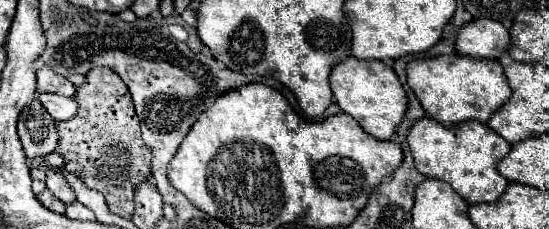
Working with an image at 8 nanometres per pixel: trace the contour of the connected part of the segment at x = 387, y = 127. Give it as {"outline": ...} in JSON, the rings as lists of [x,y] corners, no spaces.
{"outline":[[[346,57],[346,61],[338,63],[330,73],[330,87],[340,109],[354,117],[364,131],[376,139],[392,139],[408,105],[406,91],[392,67],[378,59],[358,61],[356,57]]]}

